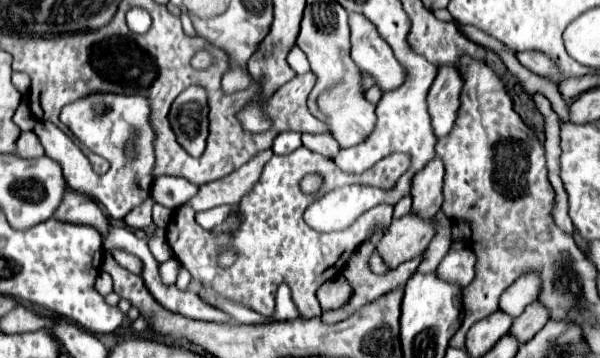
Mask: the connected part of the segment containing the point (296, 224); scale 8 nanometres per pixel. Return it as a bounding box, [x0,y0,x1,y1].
[166,147,394,319]

